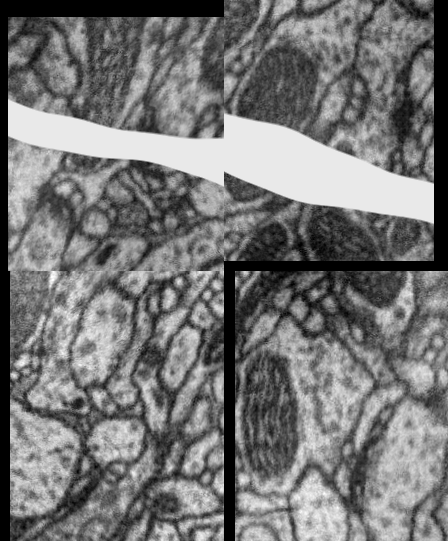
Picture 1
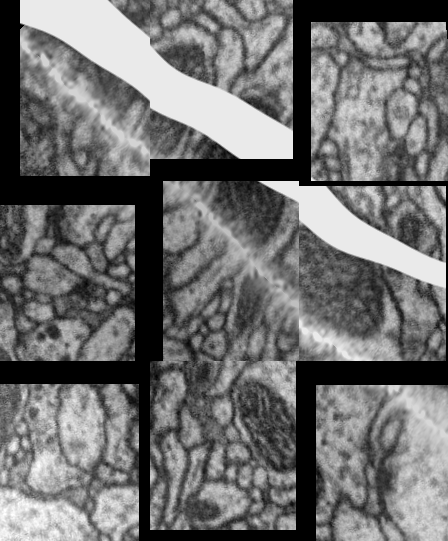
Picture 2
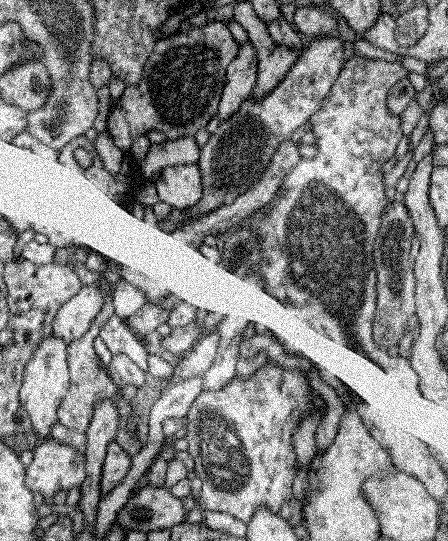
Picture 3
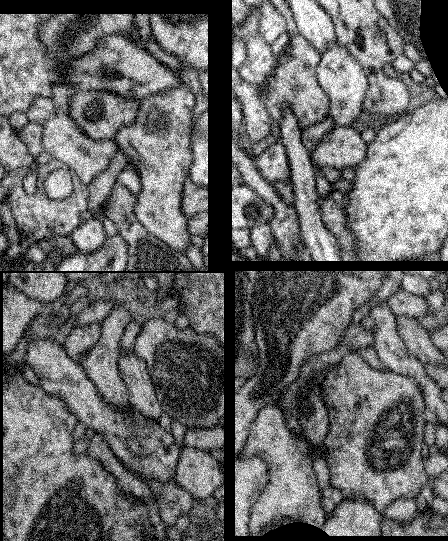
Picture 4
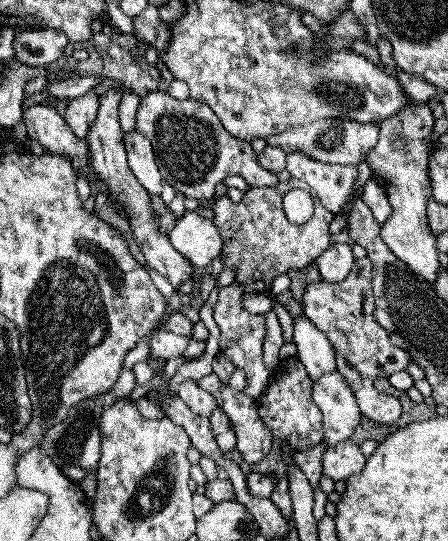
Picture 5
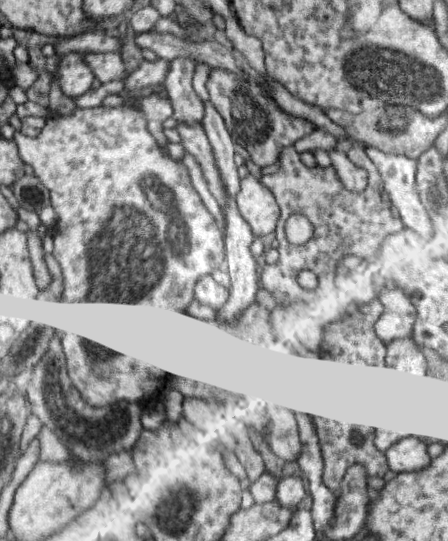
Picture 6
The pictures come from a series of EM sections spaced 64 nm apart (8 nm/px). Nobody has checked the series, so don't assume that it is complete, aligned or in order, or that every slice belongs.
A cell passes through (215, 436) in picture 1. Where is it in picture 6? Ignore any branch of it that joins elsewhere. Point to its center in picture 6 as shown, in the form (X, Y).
(264, 491)

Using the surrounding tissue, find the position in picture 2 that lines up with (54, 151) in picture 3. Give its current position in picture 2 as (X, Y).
(16, 272)

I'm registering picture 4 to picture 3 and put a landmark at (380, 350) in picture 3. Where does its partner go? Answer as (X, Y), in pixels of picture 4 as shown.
(250, 374)

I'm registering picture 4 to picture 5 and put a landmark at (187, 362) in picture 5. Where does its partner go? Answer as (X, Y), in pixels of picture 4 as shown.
(418, 321)

